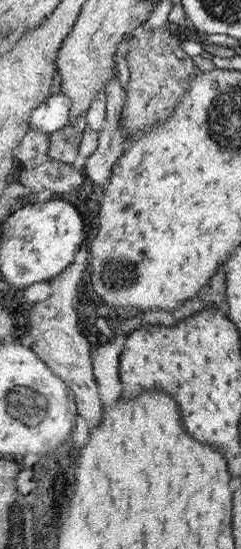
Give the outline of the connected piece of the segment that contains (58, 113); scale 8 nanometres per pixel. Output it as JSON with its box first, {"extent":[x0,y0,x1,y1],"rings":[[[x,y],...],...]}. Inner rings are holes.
{"extent":[32,92,75,134],"rings":[[[65,92],[53,95],[44,102],[32,116],[33,129],[41,129],[43,132],[55,134],[58,130],[71,124],[72,110],[75,101]]]}

